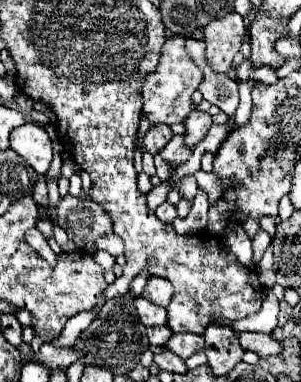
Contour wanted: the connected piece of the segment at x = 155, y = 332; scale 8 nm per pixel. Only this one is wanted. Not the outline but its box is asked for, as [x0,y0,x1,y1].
[147,325,173,345]

